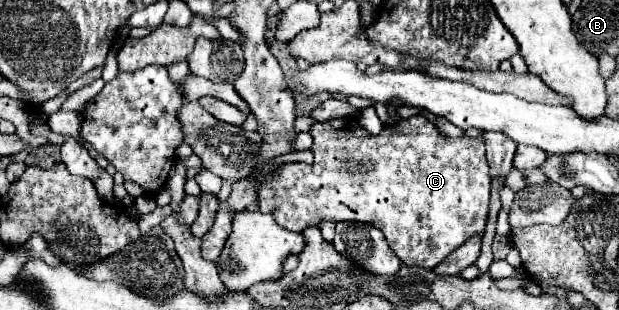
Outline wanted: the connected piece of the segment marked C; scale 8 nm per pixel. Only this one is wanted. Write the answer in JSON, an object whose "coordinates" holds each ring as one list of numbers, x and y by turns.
{"coordinates":[[349,116,315,122,309,134,313,136,313,164,285,164,259,190,259,210,273,214,279,226,303,232,305,226,319,226,319,222,325,220,367,222,383,232,391,250,403,264,429,270,435,268,447,254,463,246,465,240,483,234,487,224,491,178,481,136,443,136,425,116,411,116,395,124,385,124,377,136,367,134,357,120]]}

